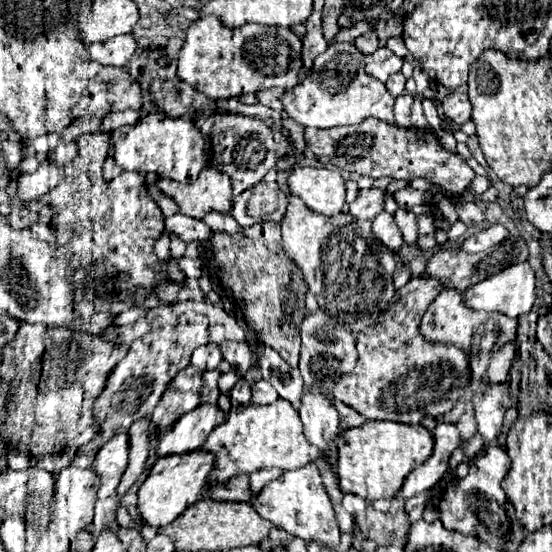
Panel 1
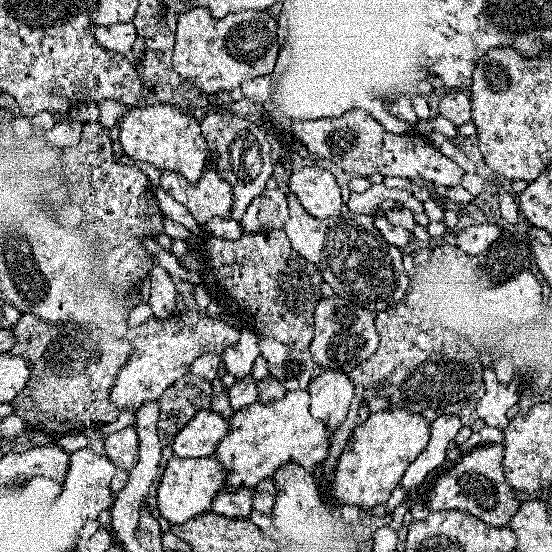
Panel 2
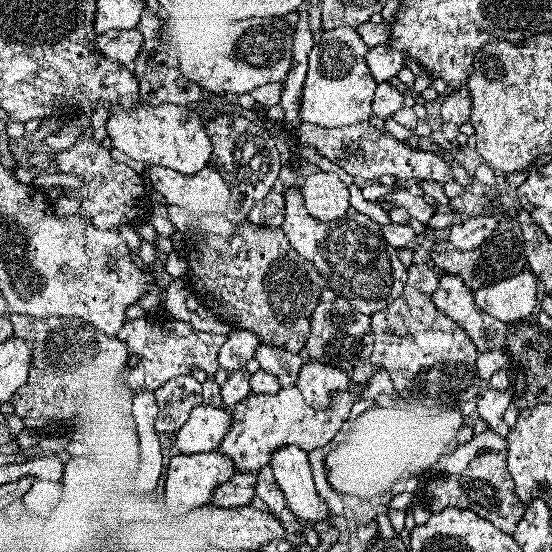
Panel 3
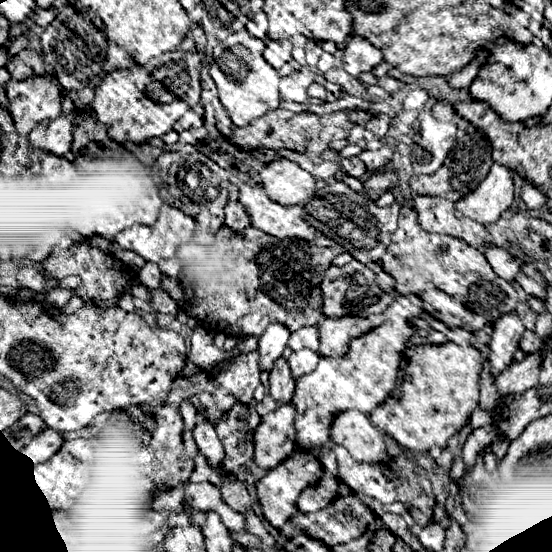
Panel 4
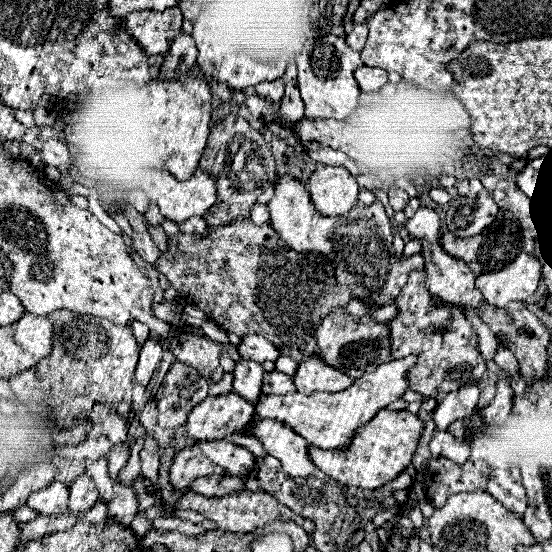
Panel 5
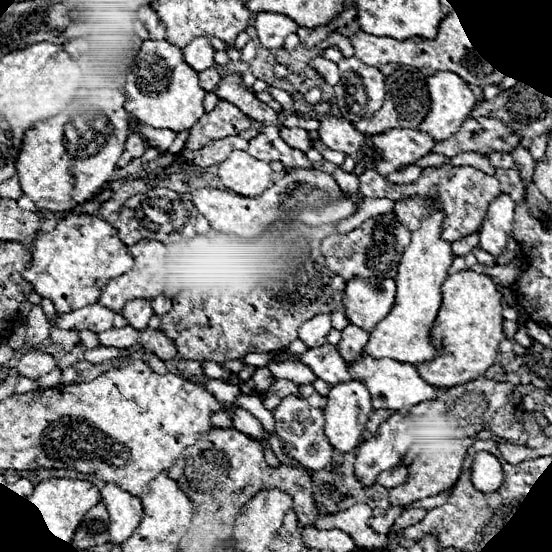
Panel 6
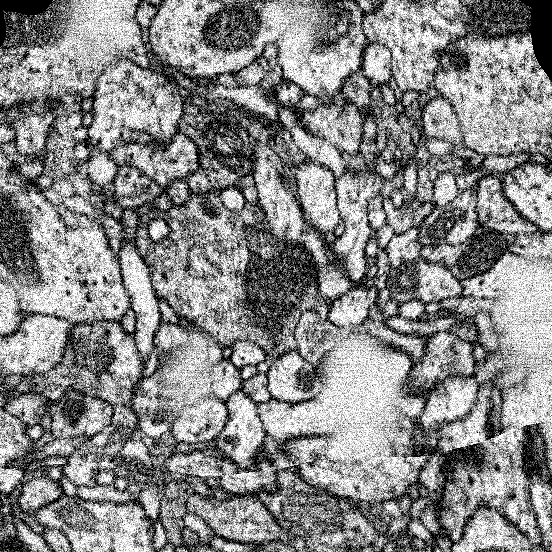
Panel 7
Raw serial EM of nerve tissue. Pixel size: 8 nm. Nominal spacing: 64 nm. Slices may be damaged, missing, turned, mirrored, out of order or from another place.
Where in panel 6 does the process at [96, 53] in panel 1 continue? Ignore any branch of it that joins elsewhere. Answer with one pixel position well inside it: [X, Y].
[7, 220]

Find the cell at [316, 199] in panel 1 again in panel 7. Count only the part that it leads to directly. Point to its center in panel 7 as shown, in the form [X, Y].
[317, 189]

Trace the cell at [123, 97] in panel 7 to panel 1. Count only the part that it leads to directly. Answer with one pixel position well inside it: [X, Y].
[172, 145]

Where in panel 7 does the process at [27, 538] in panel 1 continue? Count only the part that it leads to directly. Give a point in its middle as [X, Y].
[82, 470]

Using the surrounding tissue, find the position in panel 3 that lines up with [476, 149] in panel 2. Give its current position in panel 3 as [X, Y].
[474, 147]

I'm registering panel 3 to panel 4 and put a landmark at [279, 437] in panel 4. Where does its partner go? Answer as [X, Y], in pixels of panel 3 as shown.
[212, 429]

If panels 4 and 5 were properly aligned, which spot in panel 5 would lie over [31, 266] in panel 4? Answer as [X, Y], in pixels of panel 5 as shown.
[58, 147]

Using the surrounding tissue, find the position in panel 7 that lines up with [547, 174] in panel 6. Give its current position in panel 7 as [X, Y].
[515, 403]

